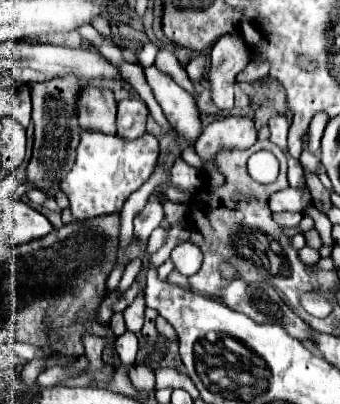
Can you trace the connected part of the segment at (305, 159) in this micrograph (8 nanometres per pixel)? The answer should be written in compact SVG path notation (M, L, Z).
M307 130L306 134L303 136L303 151L300 155L300 162L304 169L304 171L310 171L312 173L318 174L321 168L321 162L318 156L314 156L308 150L308 137L309 130Z

